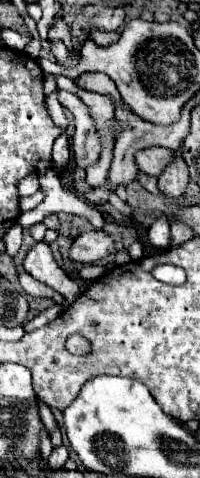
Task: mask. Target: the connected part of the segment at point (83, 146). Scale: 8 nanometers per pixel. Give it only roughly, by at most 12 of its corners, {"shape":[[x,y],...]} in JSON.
{"shape":[[72,92],[58,100],[74,114],[71,150],[77,166],[96,164],[102,140],[88,106]]}

